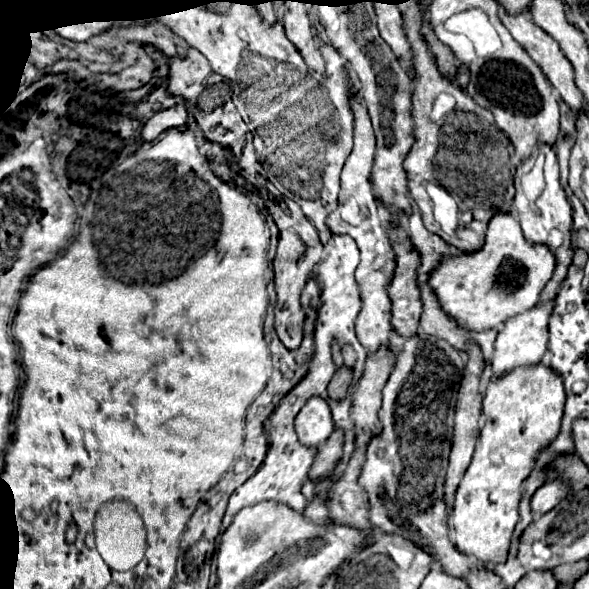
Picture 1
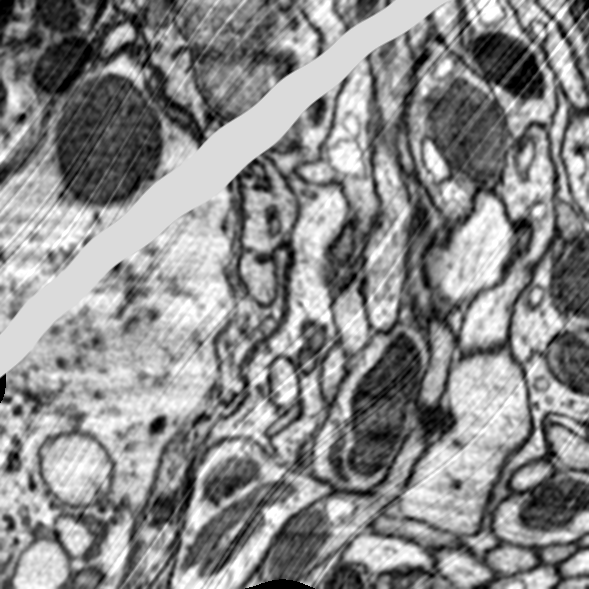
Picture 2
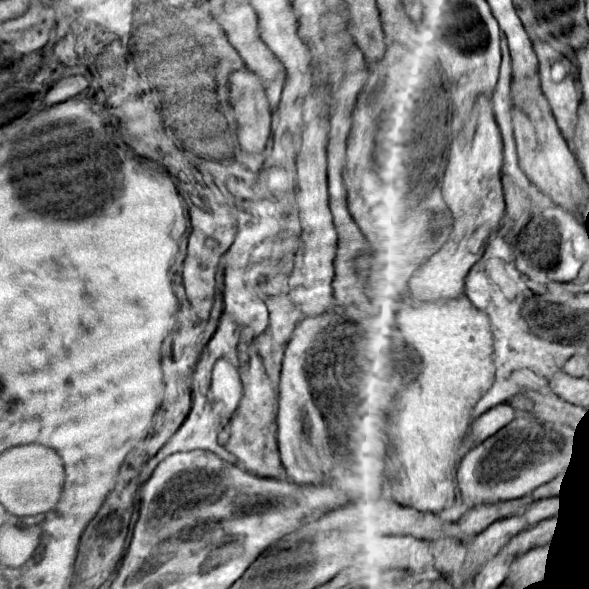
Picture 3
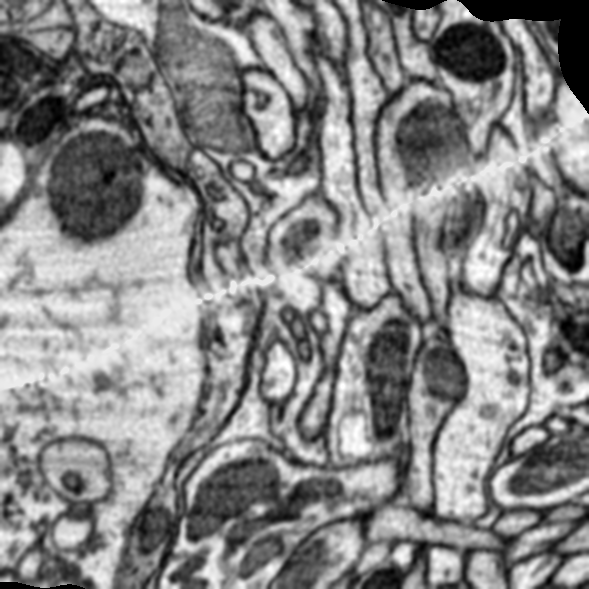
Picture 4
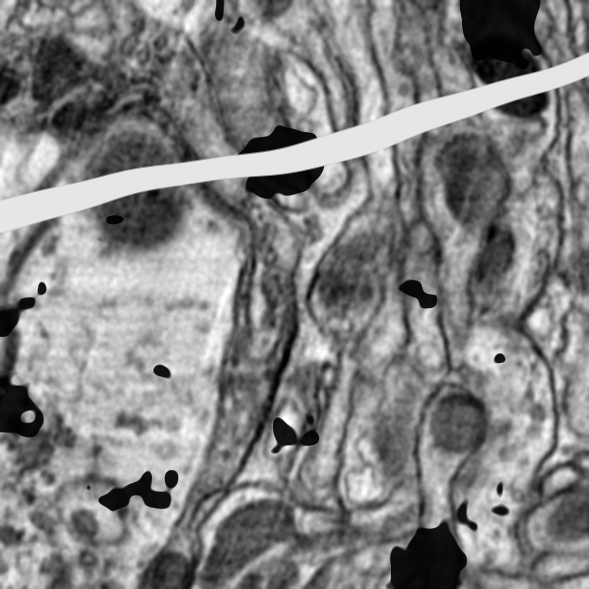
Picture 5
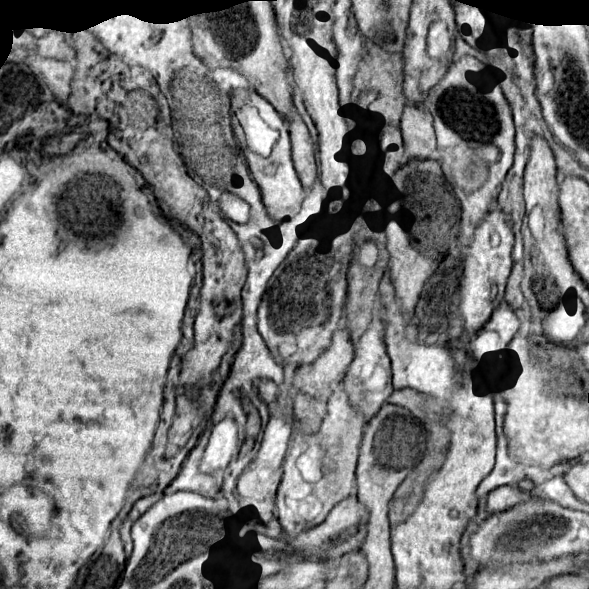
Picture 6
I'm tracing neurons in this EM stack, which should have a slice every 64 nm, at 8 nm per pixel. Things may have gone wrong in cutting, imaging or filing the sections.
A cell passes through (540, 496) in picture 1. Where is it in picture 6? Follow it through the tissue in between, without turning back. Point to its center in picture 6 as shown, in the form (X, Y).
(504, 498)

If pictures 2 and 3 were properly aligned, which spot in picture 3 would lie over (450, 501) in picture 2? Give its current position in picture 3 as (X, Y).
(424, 470)

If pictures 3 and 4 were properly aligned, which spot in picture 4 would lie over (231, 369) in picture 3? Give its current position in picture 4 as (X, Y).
(289, 346)

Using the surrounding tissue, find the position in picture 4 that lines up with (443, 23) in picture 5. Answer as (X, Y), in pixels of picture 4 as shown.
(410, 26)

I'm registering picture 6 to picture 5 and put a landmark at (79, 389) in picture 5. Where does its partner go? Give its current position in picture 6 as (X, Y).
(20, 383)

